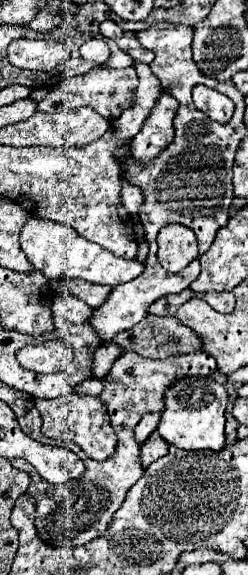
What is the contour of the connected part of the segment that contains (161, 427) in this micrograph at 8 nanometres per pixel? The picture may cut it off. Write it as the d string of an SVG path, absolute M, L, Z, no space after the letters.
M212 377L178 379L164 391L164 411L158 423L158 433L166 439L166 443L176 445L180 449L220 451L224 447L226 403L228 403L228 393L220 381Z

